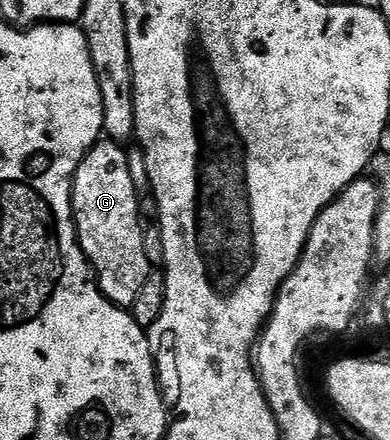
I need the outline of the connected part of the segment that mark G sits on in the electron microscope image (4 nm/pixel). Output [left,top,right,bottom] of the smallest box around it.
[74,139,152,307]

